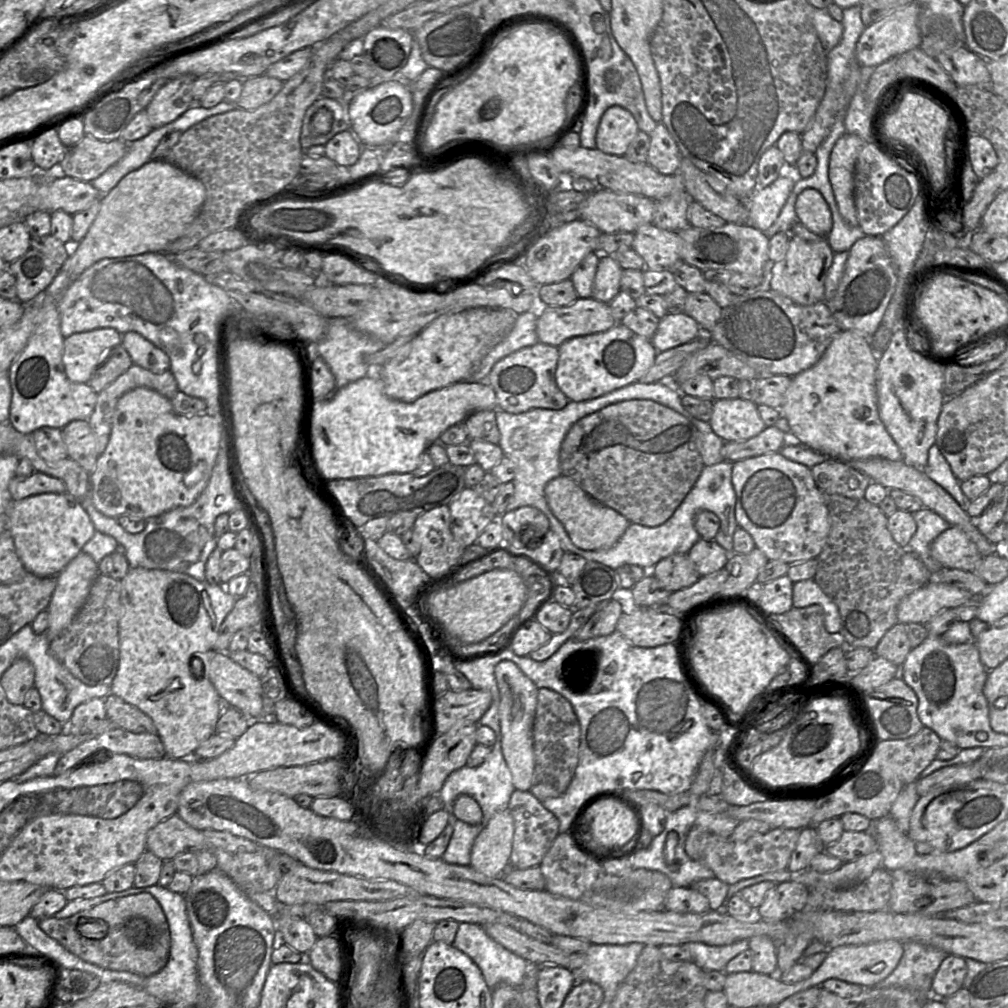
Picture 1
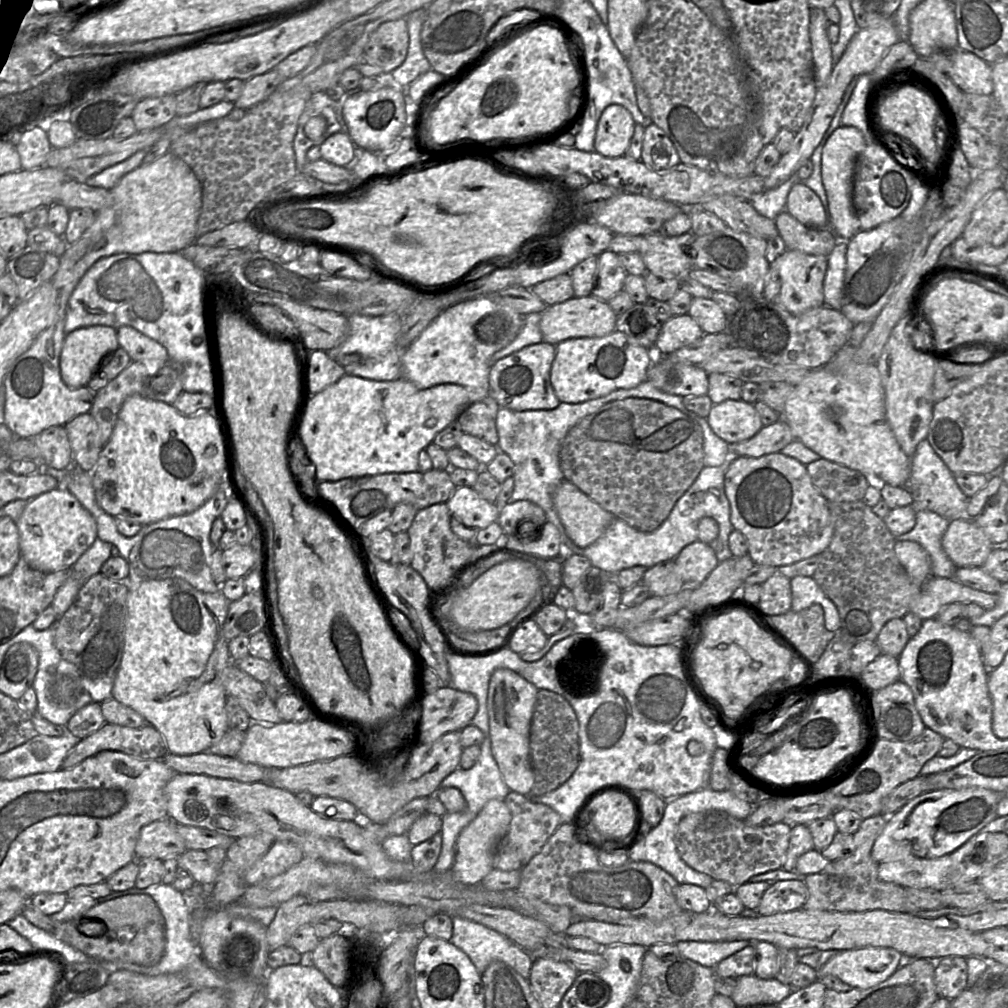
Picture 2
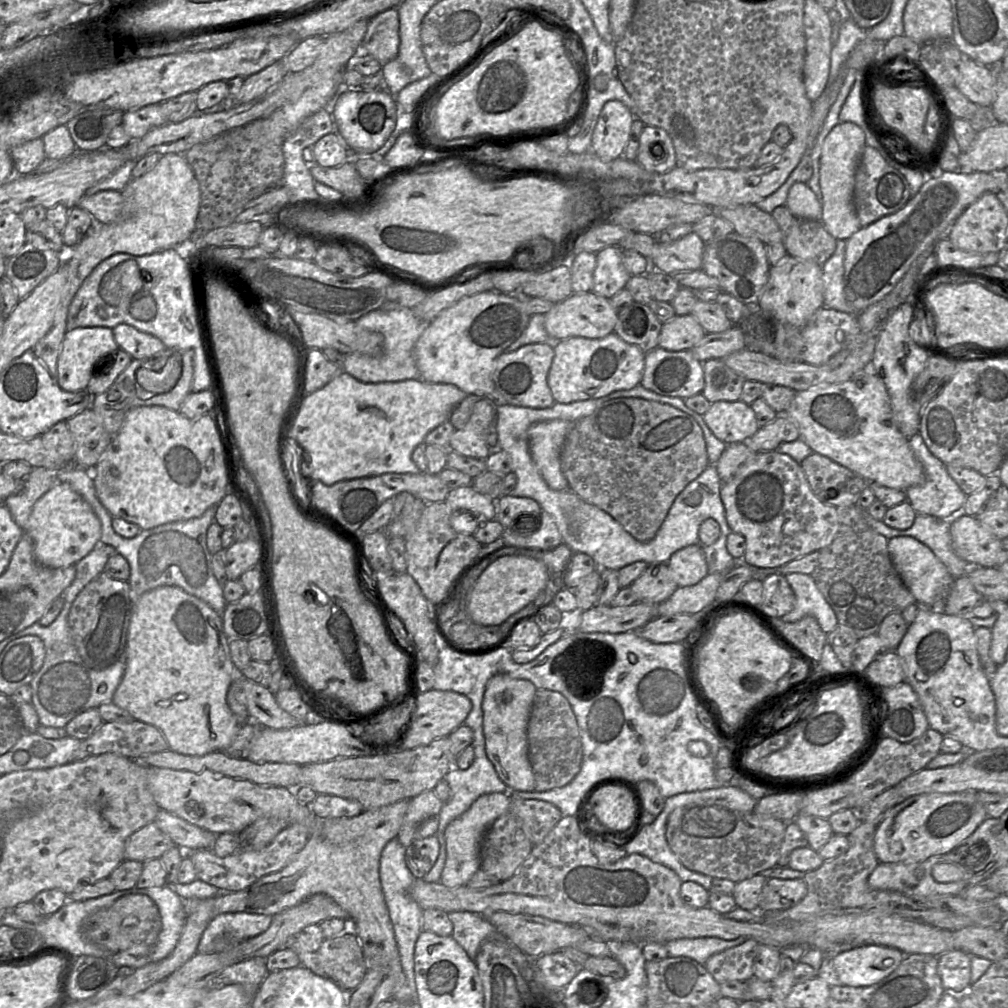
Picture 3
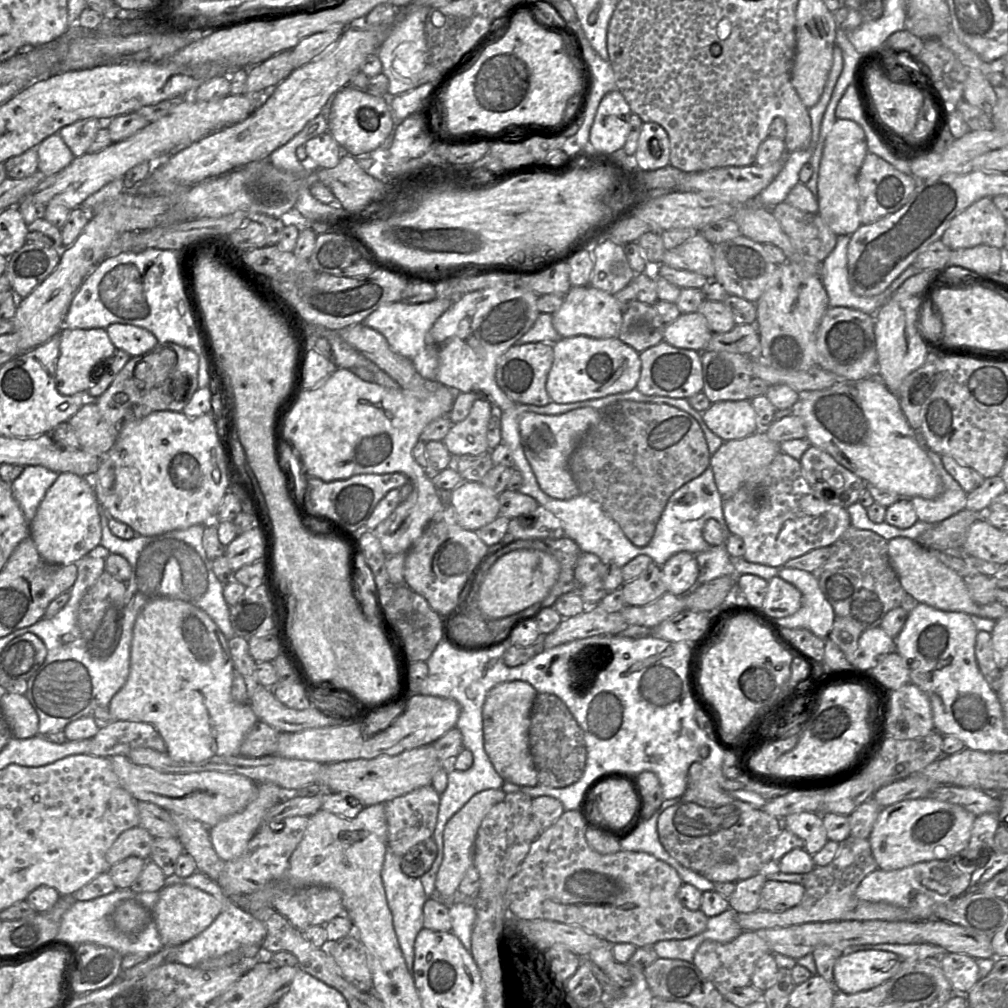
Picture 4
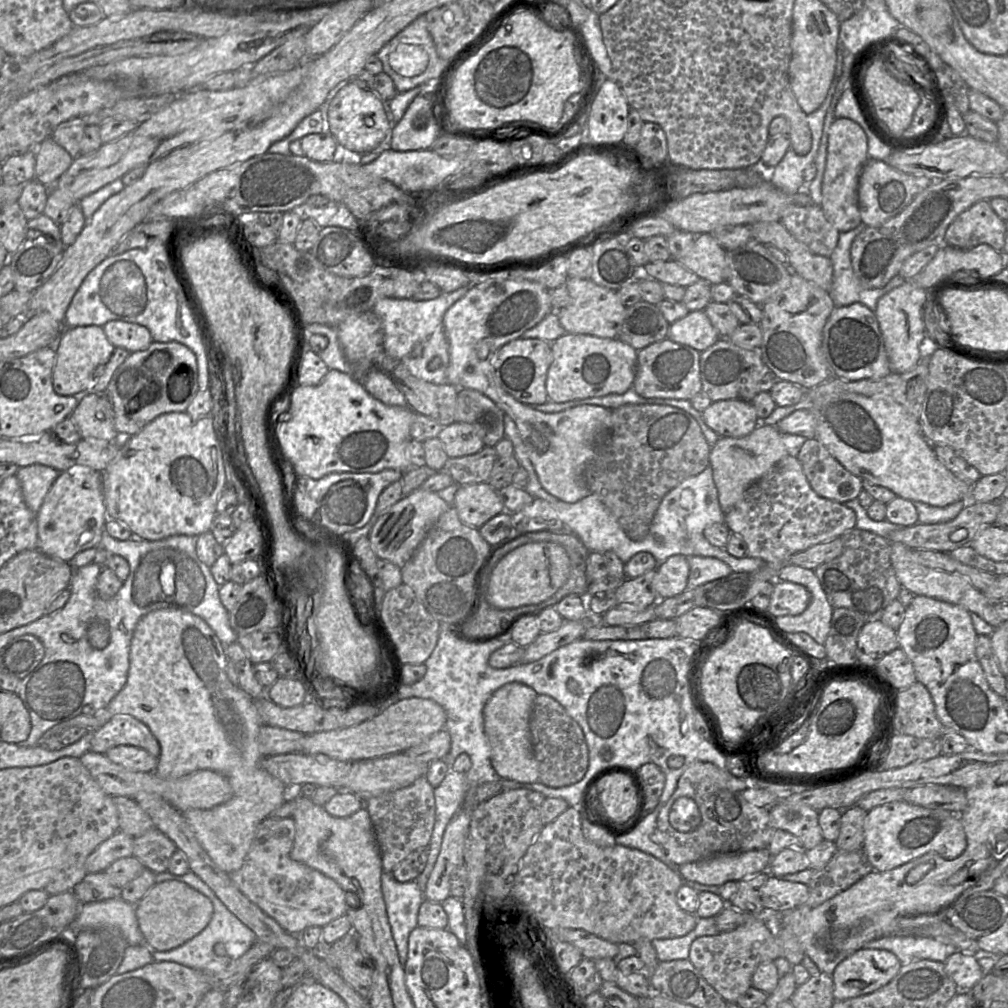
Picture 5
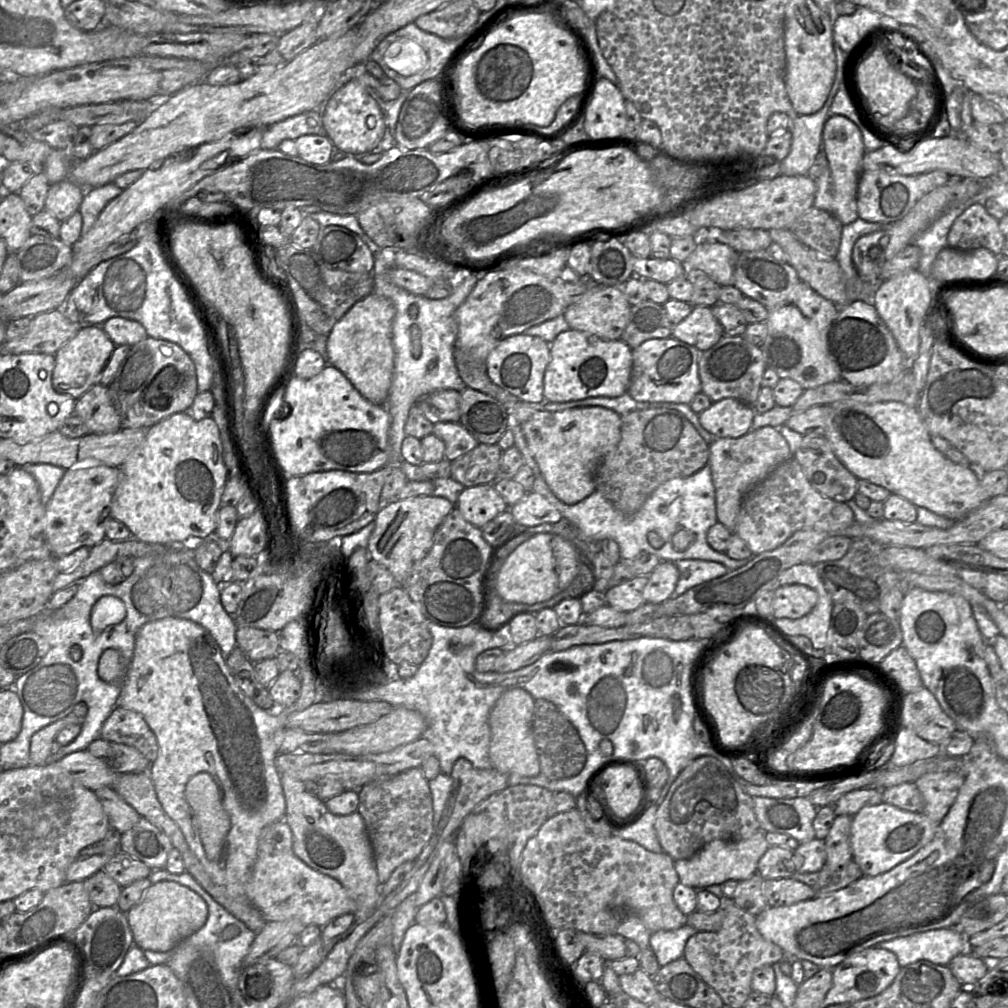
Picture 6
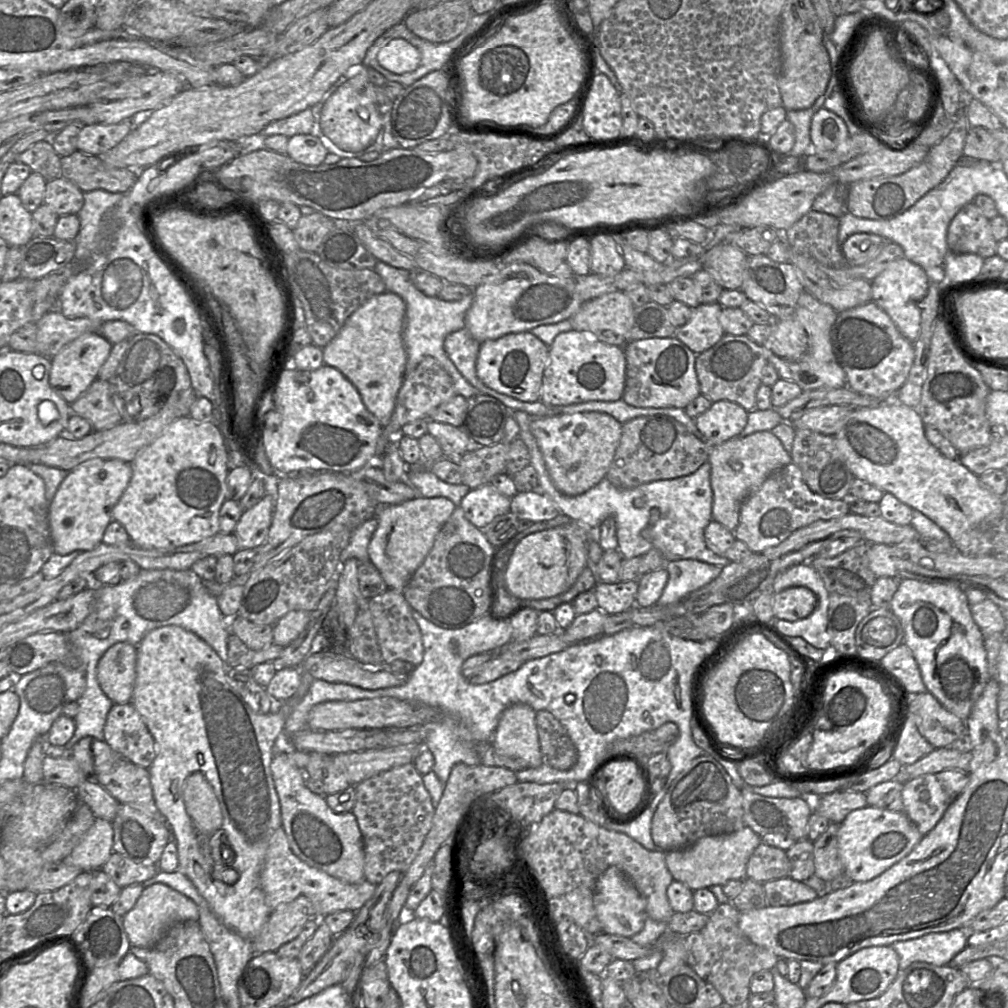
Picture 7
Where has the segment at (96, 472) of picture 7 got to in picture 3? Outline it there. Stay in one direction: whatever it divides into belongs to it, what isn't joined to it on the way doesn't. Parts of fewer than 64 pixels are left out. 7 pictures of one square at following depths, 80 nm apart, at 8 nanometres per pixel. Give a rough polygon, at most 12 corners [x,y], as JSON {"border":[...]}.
{"border":[[56,482],[24,533],[36,560],[75,565],[101,537],[90,505]]}

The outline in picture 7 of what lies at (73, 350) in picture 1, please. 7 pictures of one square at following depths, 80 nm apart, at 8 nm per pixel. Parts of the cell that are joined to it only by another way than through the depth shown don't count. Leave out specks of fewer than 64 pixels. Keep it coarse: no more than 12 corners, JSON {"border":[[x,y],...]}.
{"border":[[85,333],[50,358],[51,388],[73,403],[112,345]]}

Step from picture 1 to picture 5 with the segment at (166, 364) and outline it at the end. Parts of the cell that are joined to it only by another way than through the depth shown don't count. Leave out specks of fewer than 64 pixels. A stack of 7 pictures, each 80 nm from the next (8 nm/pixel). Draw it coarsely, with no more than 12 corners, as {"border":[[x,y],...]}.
{"border":[[111,320],[103,326],[109,342],[130,353],[147,349],[150,331]]}

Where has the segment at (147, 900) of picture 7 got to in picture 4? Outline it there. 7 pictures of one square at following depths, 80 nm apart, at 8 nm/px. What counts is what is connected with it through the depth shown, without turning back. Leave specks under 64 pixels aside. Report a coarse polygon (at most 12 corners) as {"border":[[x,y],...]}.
{"border":[[187,884],[165,885],[151,919],[163,947],[205,930],[222,910]]}

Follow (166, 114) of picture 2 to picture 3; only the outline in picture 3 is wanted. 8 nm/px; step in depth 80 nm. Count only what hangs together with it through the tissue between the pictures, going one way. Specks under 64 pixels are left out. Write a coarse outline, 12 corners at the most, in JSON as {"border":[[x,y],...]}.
{"border":[[160,104],[124,112],[130,139],[143,137],[166,121]]}

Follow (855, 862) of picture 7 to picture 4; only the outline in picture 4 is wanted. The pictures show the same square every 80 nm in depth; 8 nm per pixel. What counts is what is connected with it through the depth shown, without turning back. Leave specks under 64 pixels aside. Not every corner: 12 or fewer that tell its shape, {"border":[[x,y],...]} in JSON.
{"border":[[932,797],[882,808],[868,837],[892,871],[967,848],[976,816]]}

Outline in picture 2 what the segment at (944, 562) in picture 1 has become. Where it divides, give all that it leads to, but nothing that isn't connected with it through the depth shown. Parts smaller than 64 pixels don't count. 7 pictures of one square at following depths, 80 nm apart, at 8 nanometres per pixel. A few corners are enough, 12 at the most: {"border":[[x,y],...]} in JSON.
{"border":[[975,520],[950,521],[942,547],[958,568],[995,548]]}

